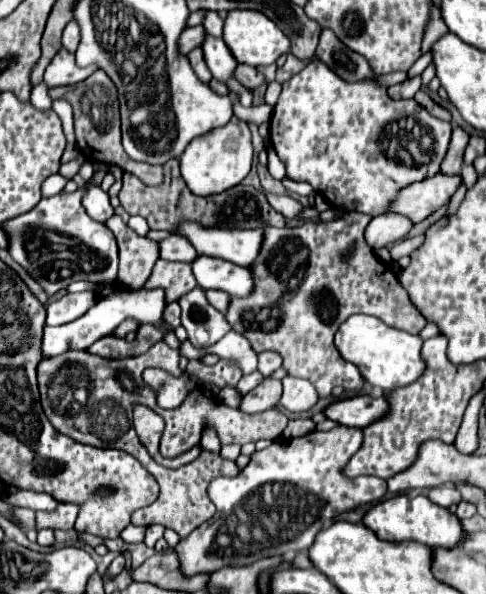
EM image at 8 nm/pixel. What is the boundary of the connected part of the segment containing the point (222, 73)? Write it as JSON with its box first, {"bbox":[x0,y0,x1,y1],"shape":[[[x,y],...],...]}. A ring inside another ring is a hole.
{"bbox":[200,34,252,106],"shape":[[[206,34],[200,48],[204,52],[204,60],[206,60],[206,66],[210,68],[212,76],[222,80],[234,94],[238,94],[242,106],[250,106],[252,104],[252,92],[246,90],[240,82],[236,82],[232,78],[234,68],[238,64],[234,62],[234,56],[230,54],[230,50],[226,50],[226,44],[222,42],[222,38],[214,38],[214,36]]]}

